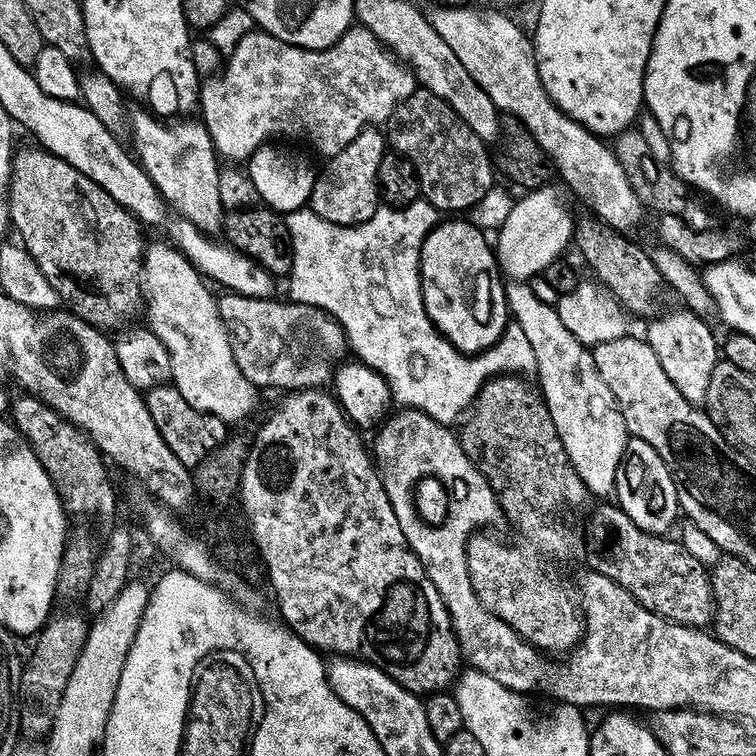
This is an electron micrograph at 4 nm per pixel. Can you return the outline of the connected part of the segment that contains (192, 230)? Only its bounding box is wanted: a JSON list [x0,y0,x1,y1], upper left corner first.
[171,218,277,300]

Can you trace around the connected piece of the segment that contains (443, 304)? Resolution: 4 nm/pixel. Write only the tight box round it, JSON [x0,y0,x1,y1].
[420,218,510,356]

